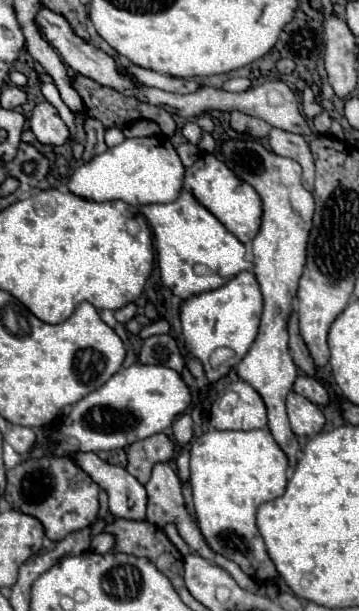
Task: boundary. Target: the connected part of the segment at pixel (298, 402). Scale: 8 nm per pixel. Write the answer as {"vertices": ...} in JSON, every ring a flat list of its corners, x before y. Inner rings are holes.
{"vertices":[[287,394,287,414,291,422,291,430,297,436,315,436,323,430,325,416,317,404,307,400,301,394]]}

